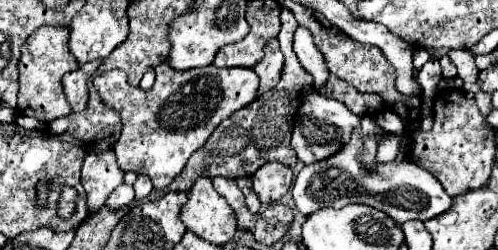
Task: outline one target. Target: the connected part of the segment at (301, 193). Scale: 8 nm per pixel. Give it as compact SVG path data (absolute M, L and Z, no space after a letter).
M362 115L360 123L362 125L354 129L350 141L338 153L334 153L334 157L328 157L326 161L316 161L314 165L306 165L298 173L296 185L292 191L294 191L296 207L302 215L312 215L314 211L324 207L342 209L344 205L350 205L350 203L362 203L384 211L396 223L402 225L412 219L428 221L444 213L446 209L450 209L452 197L426 169L406 159L378 163L376 161L378 143L374 141L374 133L378 133L378 129L376 129L374 117Z

